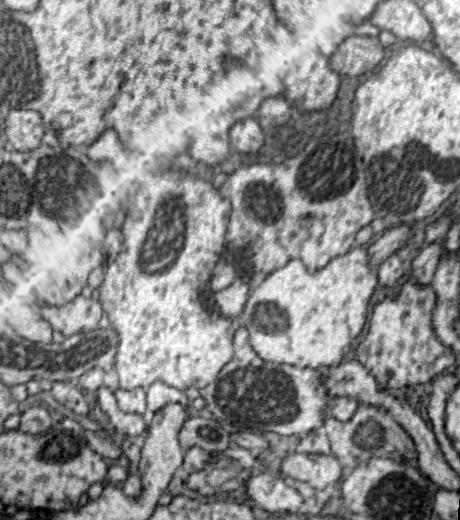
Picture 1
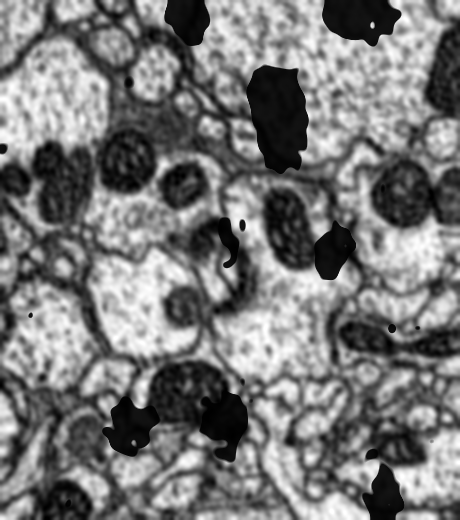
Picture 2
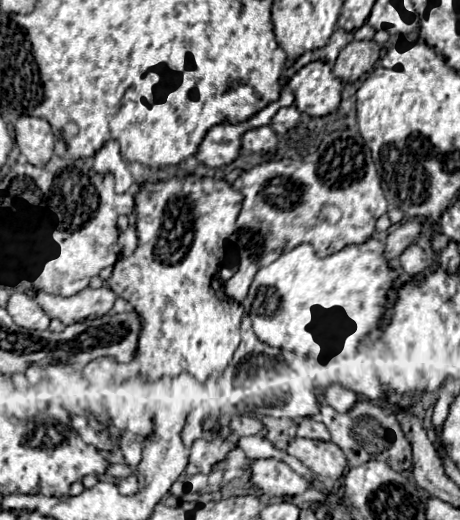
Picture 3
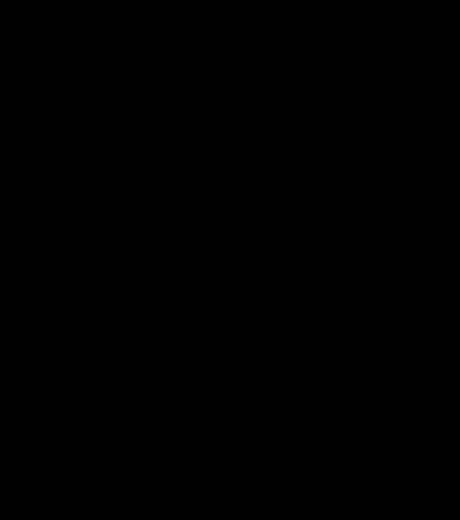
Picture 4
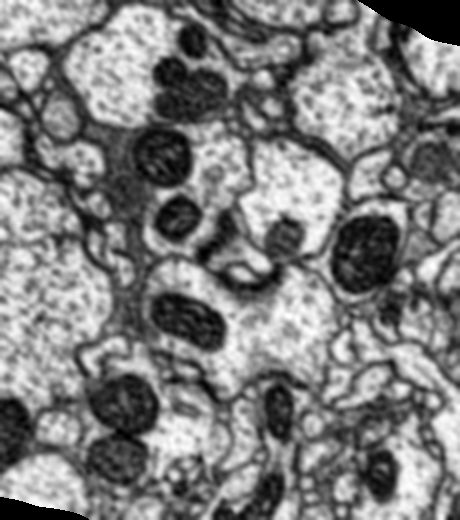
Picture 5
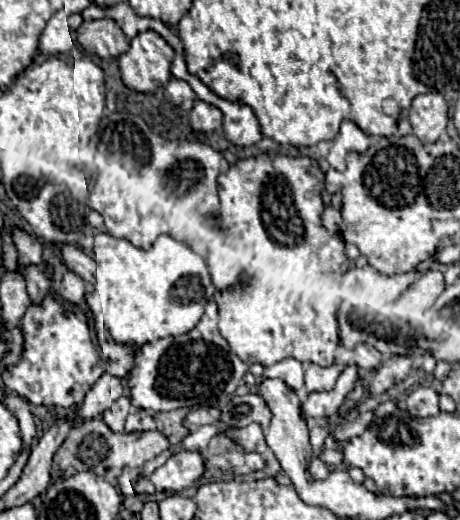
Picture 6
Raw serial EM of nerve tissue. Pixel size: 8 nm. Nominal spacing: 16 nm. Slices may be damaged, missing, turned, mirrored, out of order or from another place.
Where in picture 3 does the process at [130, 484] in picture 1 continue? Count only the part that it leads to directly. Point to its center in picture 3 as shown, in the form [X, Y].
[129, 486]

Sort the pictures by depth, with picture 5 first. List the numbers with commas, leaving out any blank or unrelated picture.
5, 2, 3, 6, 1

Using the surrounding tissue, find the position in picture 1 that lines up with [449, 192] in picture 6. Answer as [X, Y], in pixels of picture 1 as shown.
[6, 199]

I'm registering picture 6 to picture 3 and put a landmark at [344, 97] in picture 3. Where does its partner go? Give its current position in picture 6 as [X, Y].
[118, 76]

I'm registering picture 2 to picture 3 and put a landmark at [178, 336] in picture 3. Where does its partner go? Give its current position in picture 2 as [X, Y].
[294, 342]

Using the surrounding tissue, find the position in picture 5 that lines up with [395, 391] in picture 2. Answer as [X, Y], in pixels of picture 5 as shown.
[325, 456]

